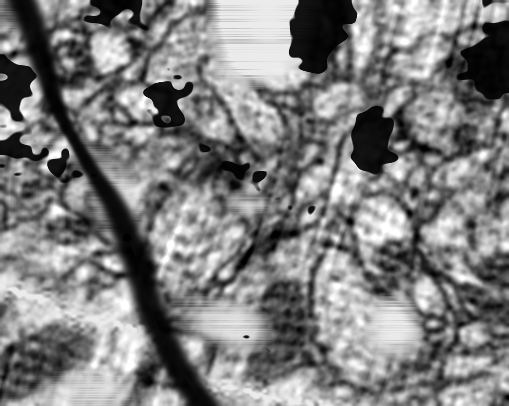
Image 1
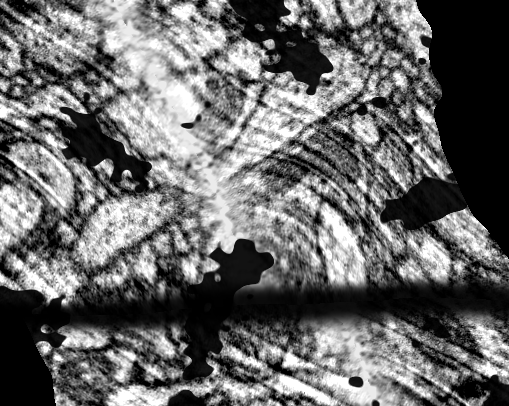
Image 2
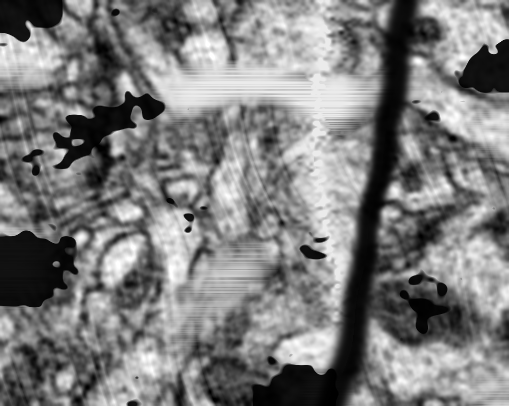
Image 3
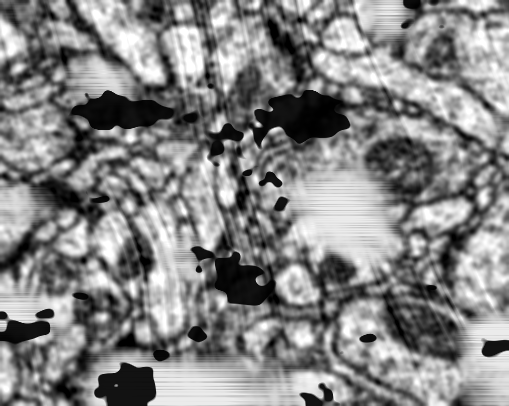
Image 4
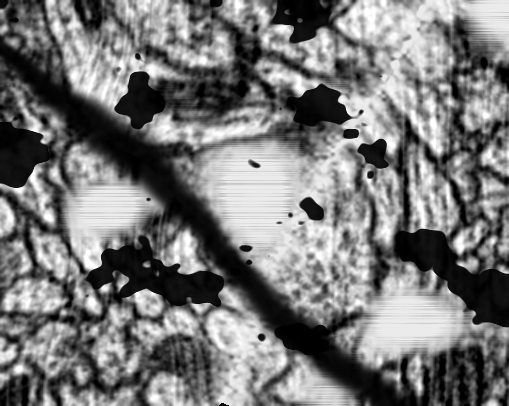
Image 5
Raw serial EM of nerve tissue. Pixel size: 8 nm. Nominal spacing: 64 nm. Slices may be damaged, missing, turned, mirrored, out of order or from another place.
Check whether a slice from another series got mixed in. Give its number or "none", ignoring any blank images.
5

